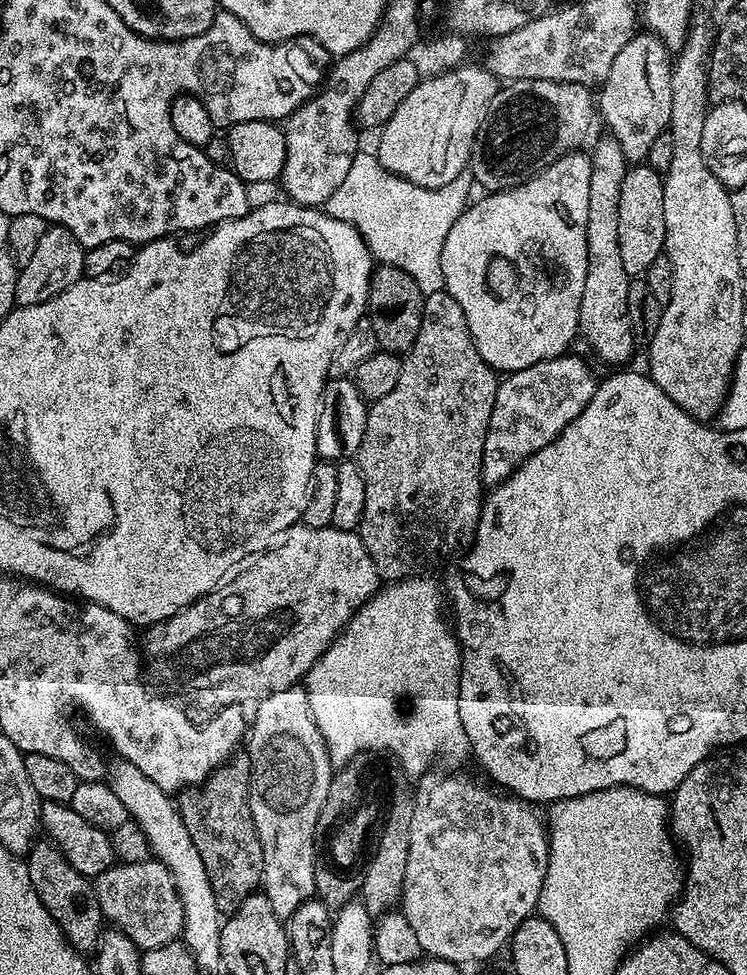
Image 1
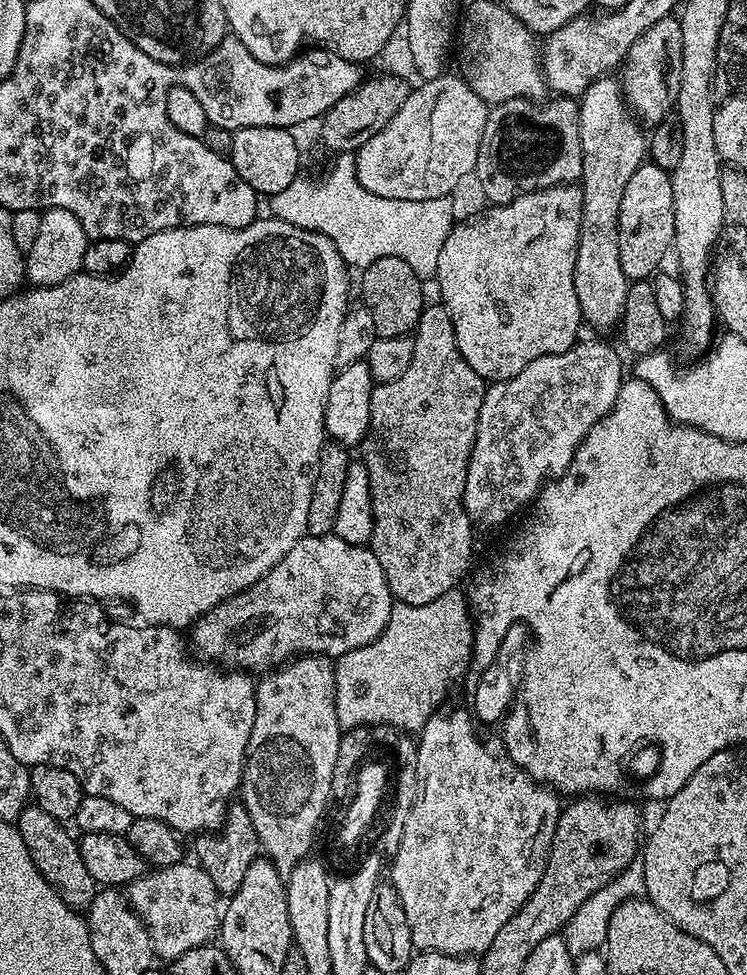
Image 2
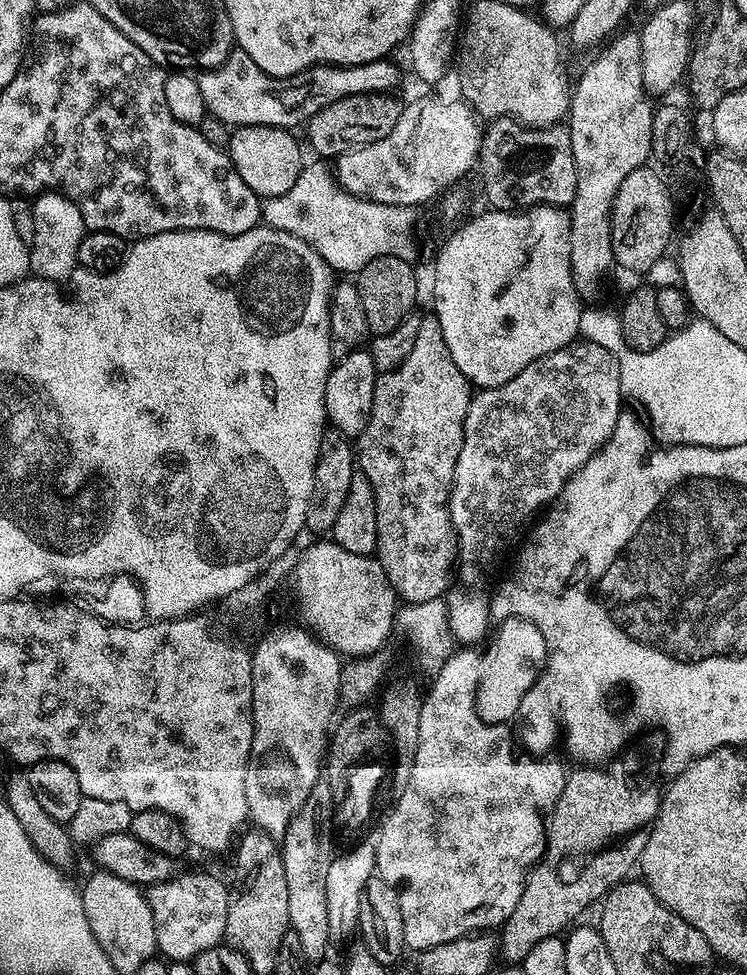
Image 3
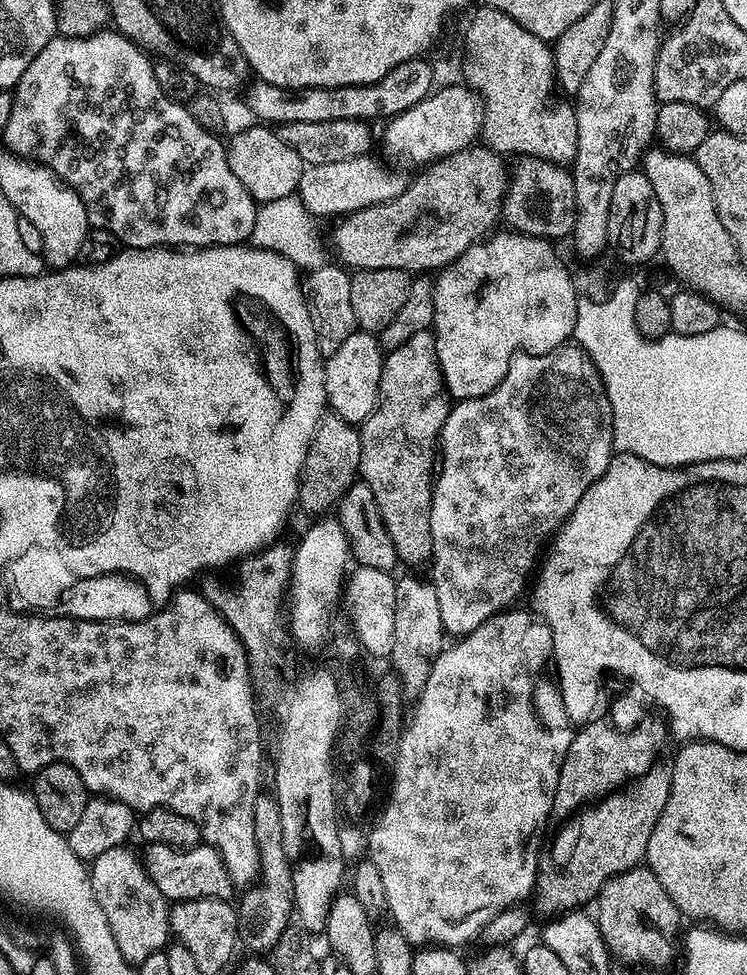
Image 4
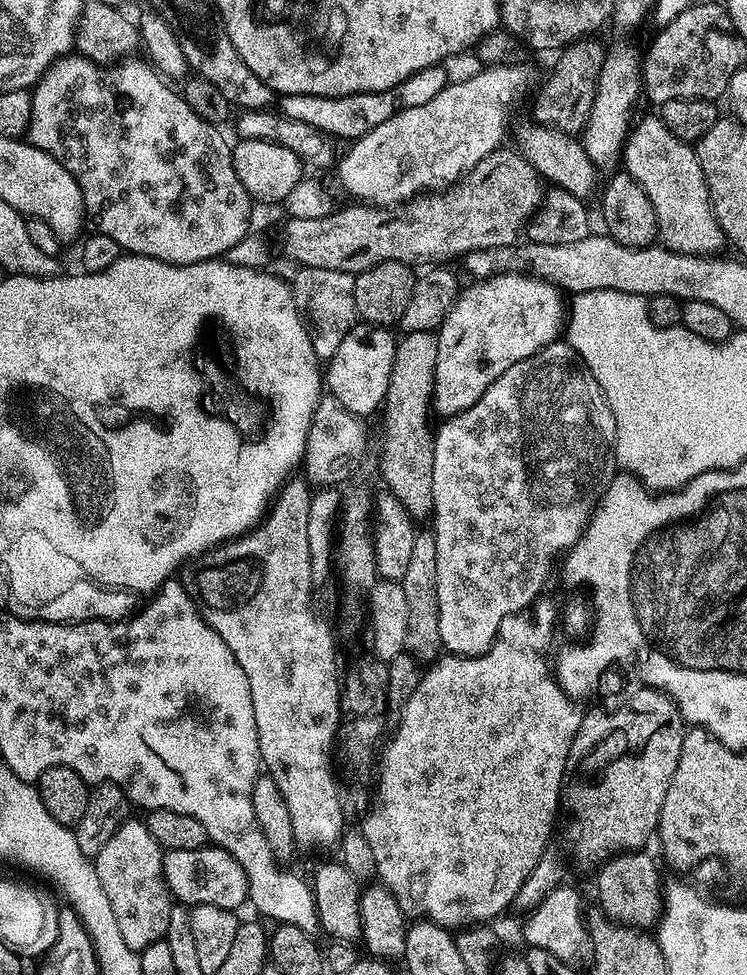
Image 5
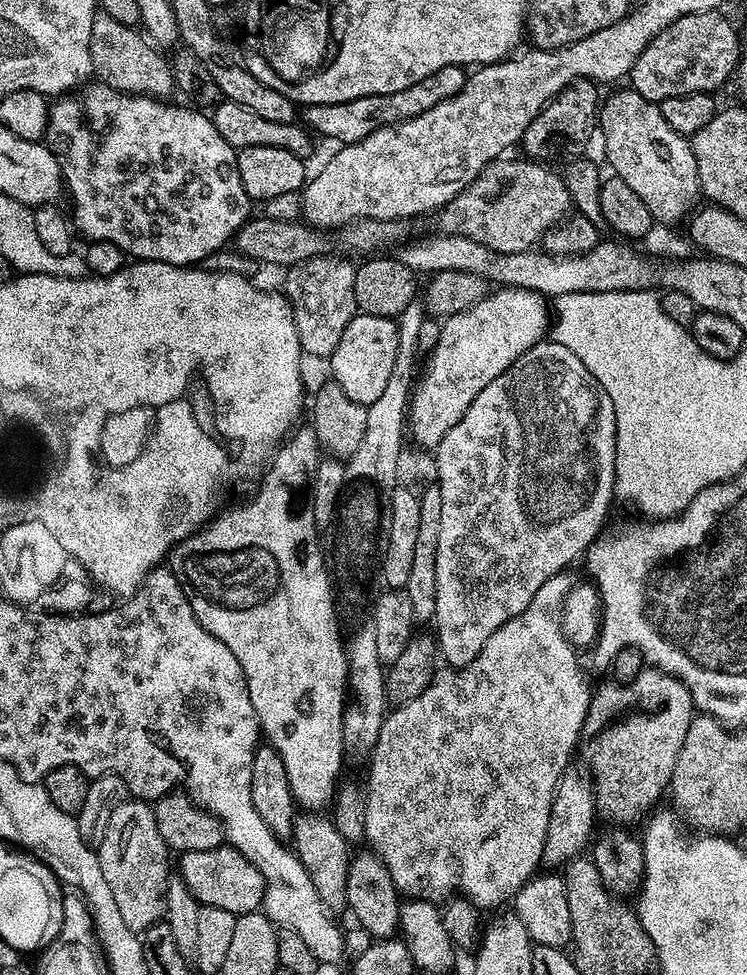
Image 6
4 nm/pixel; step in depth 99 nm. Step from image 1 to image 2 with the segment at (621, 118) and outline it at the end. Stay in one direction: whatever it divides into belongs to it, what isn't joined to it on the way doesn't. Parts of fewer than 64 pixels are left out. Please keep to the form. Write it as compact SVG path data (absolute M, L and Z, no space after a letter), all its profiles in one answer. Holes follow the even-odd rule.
M675 15L654 22L634 46L622 65L622 87L624 100L637 120L644 126L655 126L673 111L678 82L682 78L682 26Z

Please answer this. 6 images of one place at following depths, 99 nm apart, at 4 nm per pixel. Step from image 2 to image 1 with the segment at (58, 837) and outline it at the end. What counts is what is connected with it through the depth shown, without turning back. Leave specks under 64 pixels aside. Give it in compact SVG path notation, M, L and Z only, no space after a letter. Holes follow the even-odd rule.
M47 838L37 839L26 854L26 863L30 882L34 882L34 890L42 906L50 910L50 918L58 922L70 946L75 952L81 954L95 953L100 944L101 933L106 928L106 921L98 906L93 881L80 874L78 870L74 870L74 867L67 861L66 855L62 854L60 847Z

